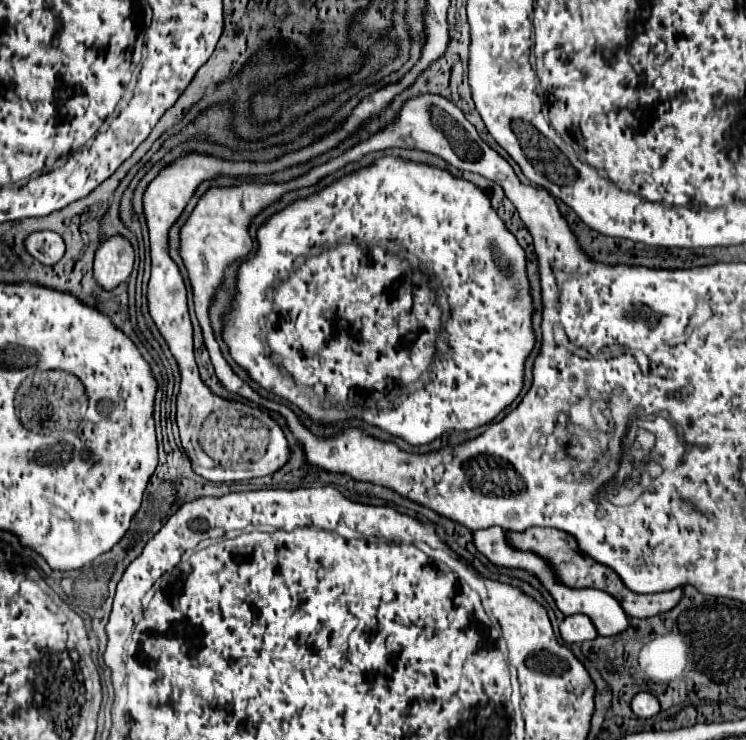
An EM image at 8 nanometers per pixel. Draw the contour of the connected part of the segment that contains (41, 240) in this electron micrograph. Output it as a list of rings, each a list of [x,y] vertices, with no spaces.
[[[42,230],[26,236],[26,252],[42,264],[56,264],[64,256],[64,240],[56,232]]]

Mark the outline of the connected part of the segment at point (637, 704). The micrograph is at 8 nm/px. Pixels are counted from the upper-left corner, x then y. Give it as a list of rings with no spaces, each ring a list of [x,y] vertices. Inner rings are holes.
[[[640,692],[632,700],[632,710],[640,718],[650,718],[660,712],[660,702],[656,700],[656,696],[652,696],[648,692]]]

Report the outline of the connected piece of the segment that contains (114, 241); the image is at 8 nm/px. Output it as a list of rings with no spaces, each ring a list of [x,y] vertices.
[[[116,234],[98,246],[94,260],[94,276],[102,288],[112,290],[120,282],[126,282],[132,266],[134,248],[122,234]]]

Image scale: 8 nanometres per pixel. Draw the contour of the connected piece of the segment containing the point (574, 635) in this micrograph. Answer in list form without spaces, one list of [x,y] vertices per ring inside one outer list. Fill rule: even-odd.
[[[584,614],[566,616],[560,624],[560,634],[562,634],[562,640],[568,644],[582,644],[582,642],[594,640],[598,636],[592,620],[586,618]]]

